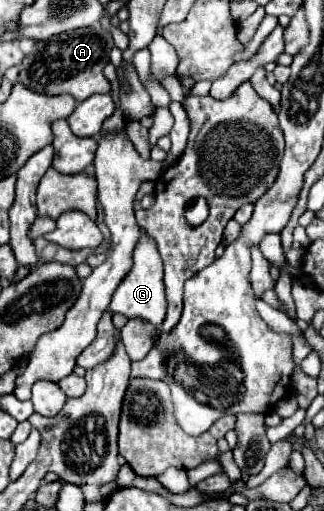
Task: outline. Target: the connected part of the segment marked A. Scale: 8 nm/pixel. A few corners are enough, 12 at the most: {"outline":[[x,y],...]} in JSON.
{"outline":[[102,25],[38,41],[18,81],[78,103],[110,93]]}

